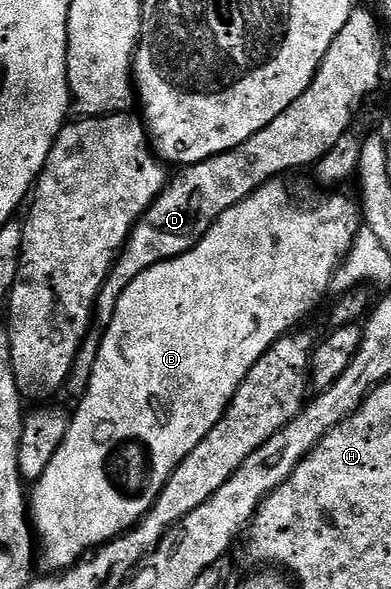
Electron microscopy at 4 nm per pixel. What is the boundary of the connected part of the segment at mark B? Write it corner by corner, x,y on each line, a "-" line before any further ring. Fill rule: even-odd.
281,178
270,180
265,183
260,189
256,189
247,199
240,201
236,205
232,205
232,209
228,209
228,213
224,213
217,219
216,222
208,229
208,233
204,233
204,237
197,245
190,251
184,252
182,255
177,255
174,259
169,259
163,263
157,263
152,265
152,269
148,269
144,273
140,273
140,277
136,277
136,281
132,281
132,285
128,285
128,289
124,289
124,293
120,297
120,305
116,305
116,317
112,321
112,325
105,328
102,344
100,345
100,353
96,357
96,365
92,369
92,381
88,385
86,394
81,396
77,400
78,408
72,411
69,416
69,427
67,429
67,435
60,443
60,447
56,449
56,453
52,456
52,461
49,461
48,467
44,469
44,473
37,479
37,482
33,484
32,489
28,495
28,515
32,520
32,531
36,536
36,547
40,552
40,567
41,570
46,573
61,573
69,571
75,563
86,558
87,555
95,552
98,548
104,546
106,543
111,543
118,536
122,535
126,531
130,531
135,525
142,520
152,509
152,505
160,497
160,493
164,489
164,485
168,481
168,477
176,469
176,465
180,465
180,461
184,461
184,457
188,457
188,453
192,453
192,449
196,449
196,445
200,445
200,441
204,441
204,437
208,437
208,433
212,433
212,429
220,421
220,417
228,409
228,405
232,401
232,397
236,393
236,389
240,389
240,385
244,381
244,377
248,377
248,373
252,369
252,365
256,365
256,361
260,361
260,357
264,357
264,353
272,344
278,339
281,339
283,335
293,332
295,328
299,326
298,323
322,298
326,295
326,290
331,290
334,274
338,272
338,264
345,259
346,254
352,249
352,241
360,230
360,207
357,202
354,203
346,195
334,195
338,193
330,193
327,199
310,199
306,204
301,207
298,204
296,196
290,192
290,187

